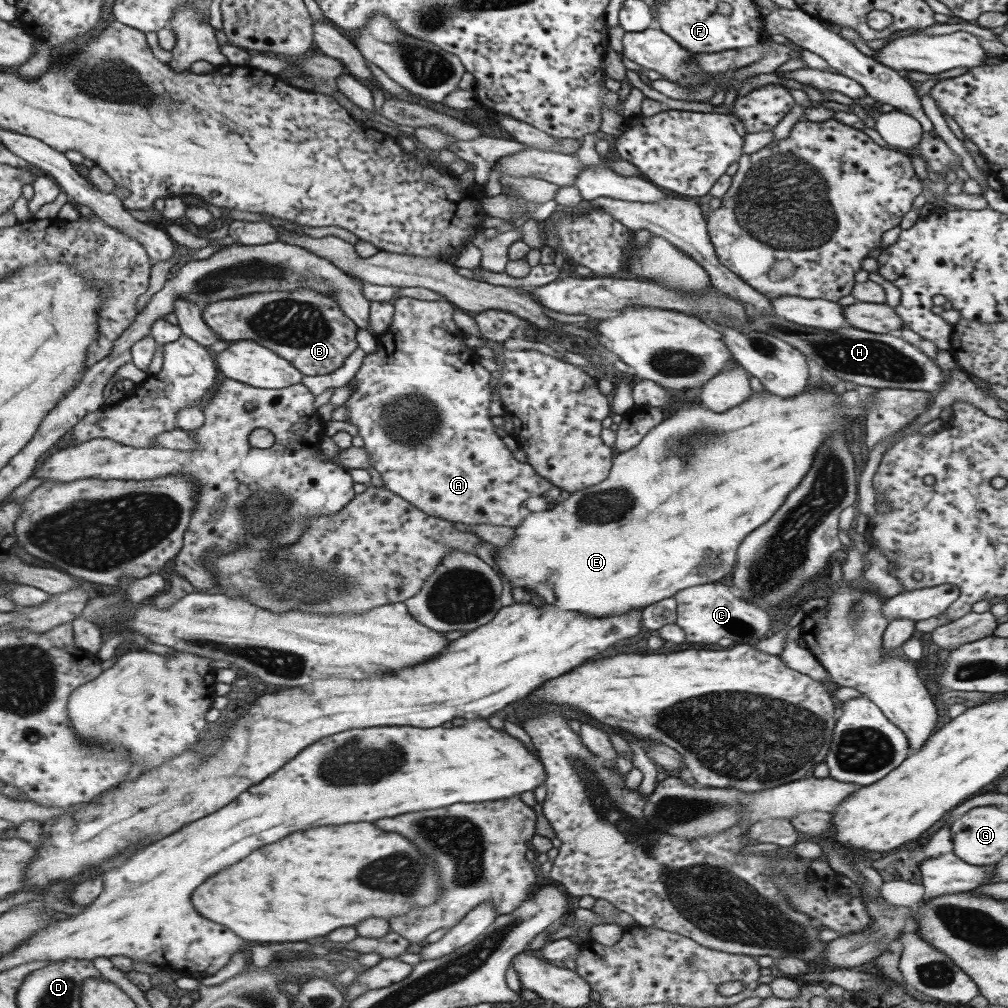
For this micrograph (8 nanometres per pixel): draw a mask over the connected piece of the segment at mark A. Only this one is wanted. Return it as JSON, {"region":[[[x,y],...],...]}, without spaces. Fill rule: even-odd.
{"region":[[[396,297],[392,301],[396,308],[393,322],[384,333],[377,336],[380,346],[375,353],[368,354],[365,357],[361,370],[351,382],[352,394],[345,402],[349,412],[347,421],[358,429],[358,435],[364,441],[364,447],[369,453],[372,466],[380,473],[383,486],[392,490],[395,494],[401,495],[415,506],[420,507],[427,514],[448,521],[462,522],[469,525],[510,526],[514,529],[521,526],[526,516],[523,516],[523,512],[519,512],[519,506],[523,506],[533,496],[543,496],[549,488],[553,488],[553,483],[549,482],[546,477],[541,476],[536,471],[536,467],[529,462],[519,462],[513,456],[513,451],[501,440],[502,437],[495,432],[495,424],[493,424],[491,414],[489,414],[489,406],[497,397],[496,386],[491,384],[493,374],[485,366],[481,366],[479,358],[473,358],[473,349],[463,342],[467,335],[453,320],[455,307],[457,306],[448,300],[428,301],[425,299]]]}

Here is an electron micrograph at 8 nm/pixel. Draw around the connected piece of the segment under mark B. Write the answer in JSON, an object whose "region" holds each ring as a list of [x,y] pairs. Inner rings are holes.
{"region":[[[296,288],[295,290],[275,292],[254,292],[241,298],[220,300],[207,305],[204,310],[205,322],[221,338],[221,340],[255,341],[271,350],[277,351],[283,358],[289,359],[304,375],[319,376],[331,374],[341,368],[348,356],[360,346],[357,340],[358,324],[351,320],[330,292],[317,292],[312,288]]]}

